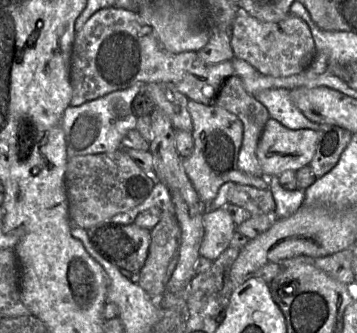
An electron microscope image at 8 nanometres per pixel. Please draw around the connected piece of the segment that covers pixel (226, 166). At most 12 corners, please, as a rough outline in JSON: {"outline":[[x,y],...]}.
{"outline":[[189,100],[194,151],[182,165],[209,205],[227,182],[268,189],[239,168],[243,124]]}

